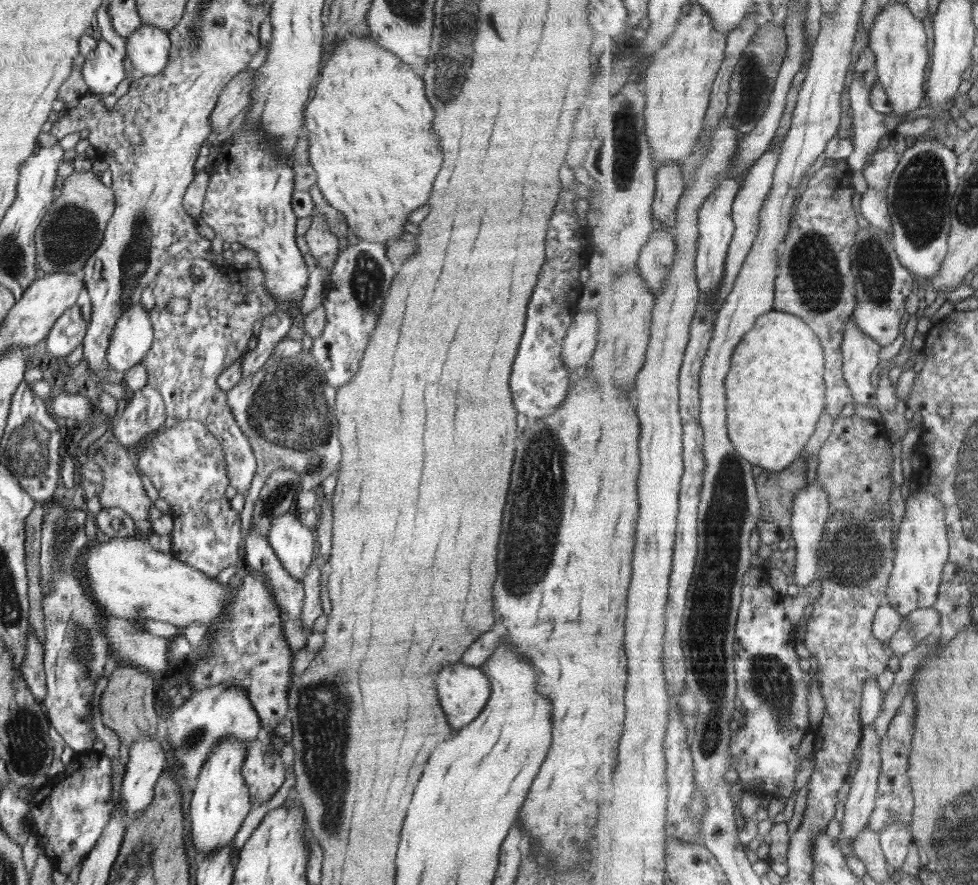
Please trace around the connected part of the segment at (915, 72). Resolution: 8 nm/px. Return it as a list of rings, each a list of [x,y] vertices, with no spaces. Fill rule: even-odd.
[[[896,1],[880,13],[870,35],[870,46],[879,56],[881,82],[888,89],[896,105],[895,114],[908,114],[928,104],[929,76],[933,66],[930,60],[930,36],[928,26],[914,14],[909,3]]]

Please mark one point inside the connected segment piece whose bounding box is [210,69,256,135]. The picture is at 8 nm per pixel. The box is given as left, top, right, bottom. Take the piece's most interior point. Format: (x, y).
(235, 96)

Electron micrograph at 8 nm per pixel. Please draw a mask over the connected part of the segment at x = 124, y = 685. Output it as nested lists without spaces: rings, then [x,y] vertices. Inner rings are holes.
[[[117,658],[116,668],[100,699],[103,725],[114,730],[122,744],[130,747],[140,734],[156,734],[158,716],[154,708],[154,682],[148,669]]]

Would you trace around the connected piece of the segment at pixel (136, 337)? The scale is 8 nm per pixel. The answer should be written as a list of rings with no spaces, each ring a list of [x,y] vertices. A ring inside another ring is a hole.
[[[141,303],[132,304],[116,322],[106,348],[106,358],[116,378],[143,362],[152,340],[154,331],[148,312]]]

